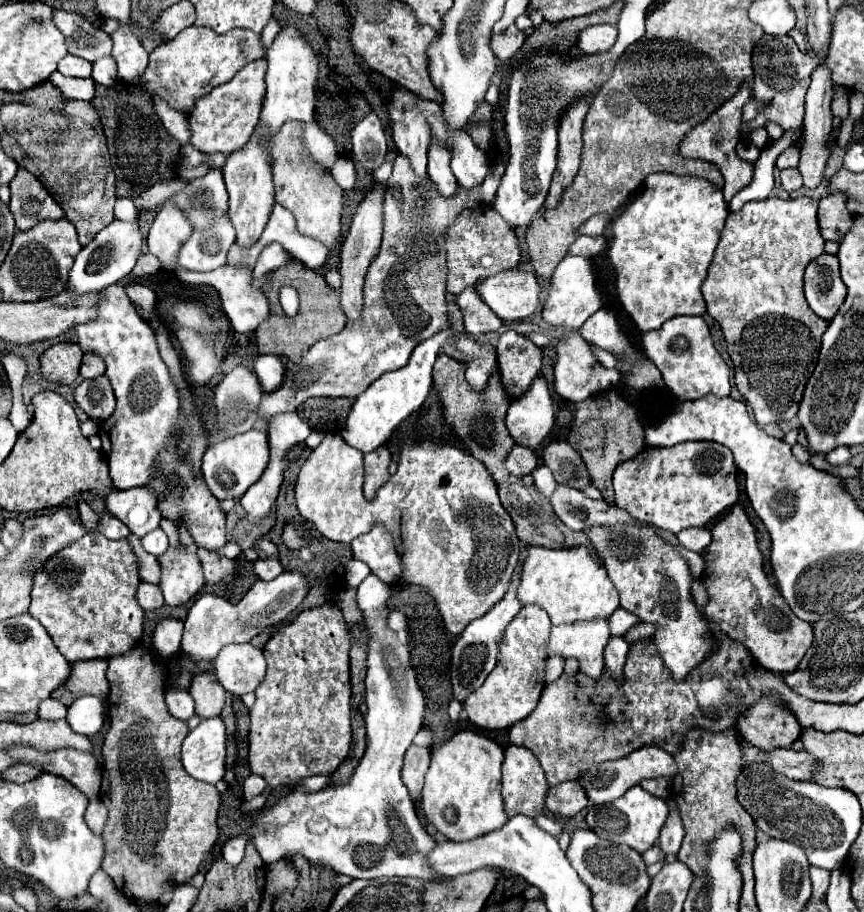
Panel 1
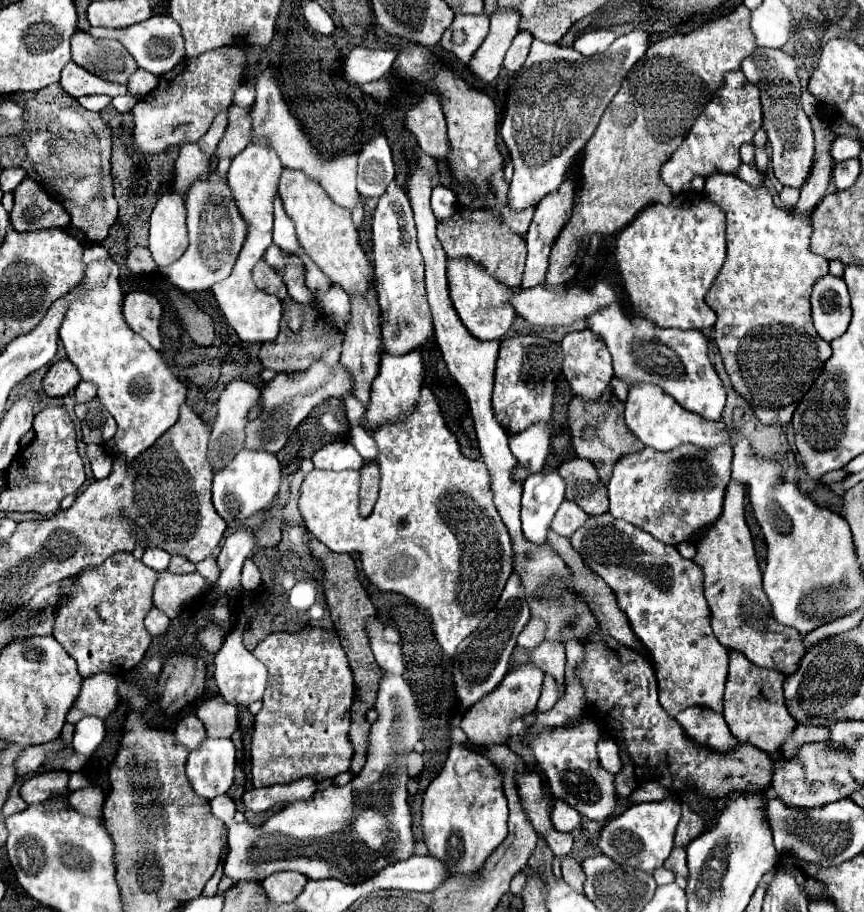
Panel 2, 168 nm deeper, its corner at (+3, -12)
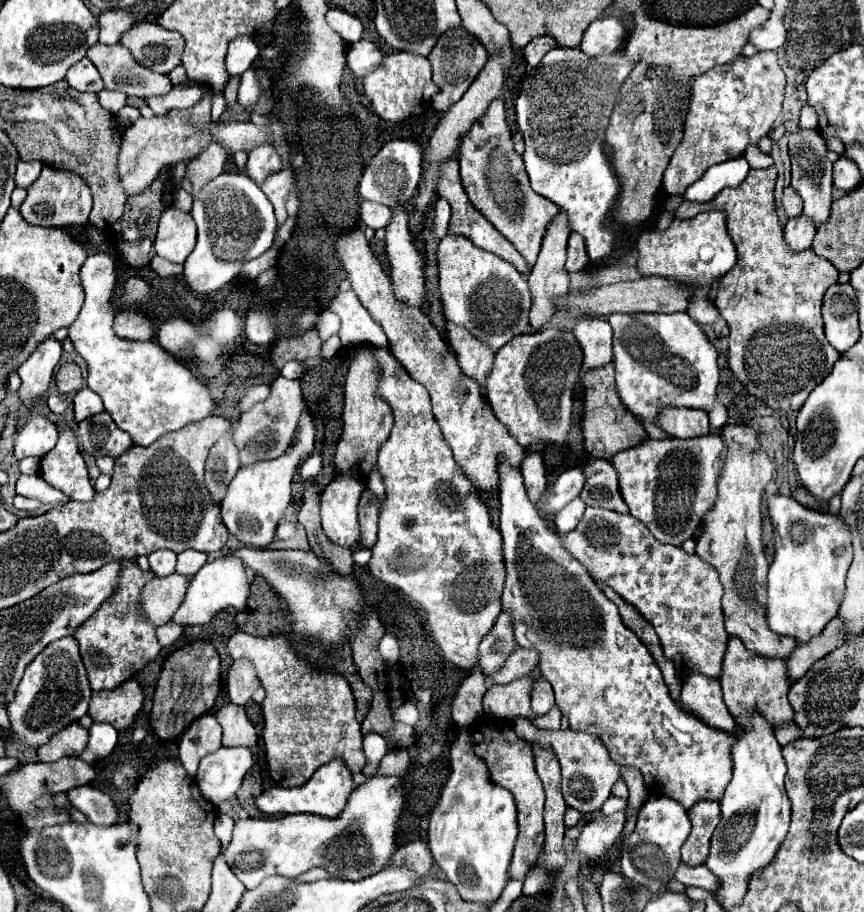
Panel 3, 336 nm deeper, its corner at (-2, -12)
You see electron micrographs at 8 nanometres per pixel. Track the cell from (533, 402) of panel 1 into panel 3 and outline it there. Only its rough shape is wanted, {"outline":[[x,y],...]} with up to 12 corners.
{"outline":[[540,452],[522,460],[528,498],[538,502],[546,488],[546,468]]}

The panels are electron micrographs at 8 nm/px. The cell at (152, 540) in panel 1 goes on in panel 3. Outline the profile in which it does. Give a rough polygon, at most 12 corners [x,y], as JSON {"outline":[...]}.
{"outline":[[156,550],[148,556],[156,576],[174,572],[176,554]]}

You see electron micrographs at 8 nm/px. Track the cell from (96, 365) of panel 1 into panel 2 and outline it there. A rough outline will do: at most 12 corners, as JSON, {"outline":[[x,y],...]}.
{"outline":[[79,382],[75,390],[77,404],[97,396],[95,384]]}

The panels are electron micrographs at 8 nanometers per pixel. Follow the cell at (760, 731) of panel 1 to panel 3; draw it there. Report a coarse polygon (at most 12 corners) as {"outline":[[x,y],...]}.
{"outline":[[730,638],[720,676],[736,724],[792,722],[788,668]]}

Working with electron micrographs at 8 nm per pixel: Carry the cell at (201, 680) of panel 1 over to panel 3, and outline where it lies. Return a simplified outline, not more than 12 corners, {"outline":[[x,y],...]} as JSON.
{"outline":[[228,702],[214,716],[224,746],[256,746],[244,706]]}

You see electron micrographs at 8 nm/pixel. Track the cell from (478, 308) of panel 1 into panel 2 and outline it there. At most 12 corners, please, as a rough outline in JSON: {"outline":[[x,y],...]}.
{"outline":[[447,256],[451,302],[475,338],[501,340],[513,290],[479,262]]}

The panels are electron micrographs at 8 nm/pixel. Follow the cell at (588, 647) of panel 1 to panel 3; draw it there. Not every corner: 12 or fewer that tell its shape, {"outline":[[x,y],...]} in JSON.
{"outline":[[516,648],[486,684],[508,684],[538,668],[540,652]]}

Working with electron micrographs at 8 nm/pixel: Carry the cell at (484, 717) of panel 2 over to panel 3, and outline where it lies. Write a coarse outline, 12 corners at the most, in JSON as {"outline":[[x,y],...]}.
{"outline":[[542,678],[534,682],[532,710],[538,716],[554,706],[552,686]]}

